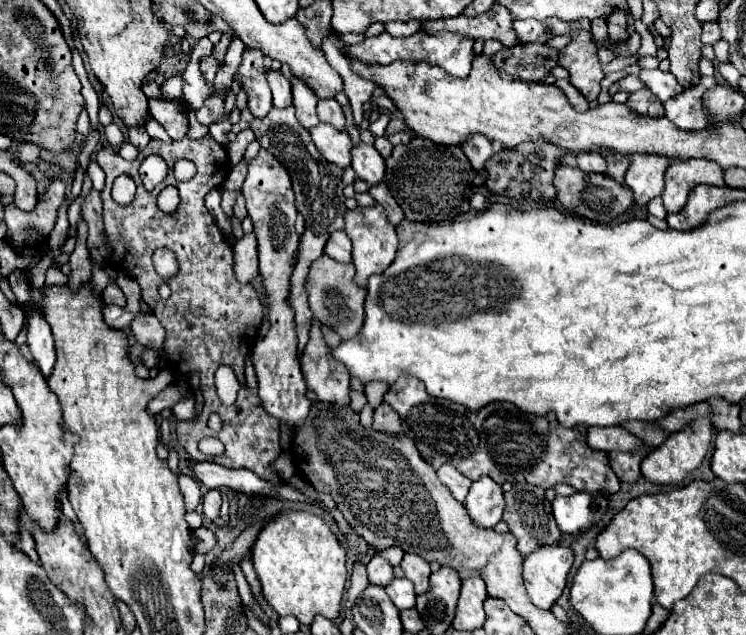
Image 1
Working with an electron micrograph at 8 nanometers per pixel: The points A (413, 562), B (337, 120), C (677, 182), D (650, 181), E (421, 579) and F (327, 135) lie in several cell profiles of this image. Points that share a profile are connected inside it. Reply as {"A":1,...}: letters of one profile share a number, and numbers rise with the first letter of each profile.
{"A":1,"B":2,"C":3,"D":4,"E":1,"F":5}

